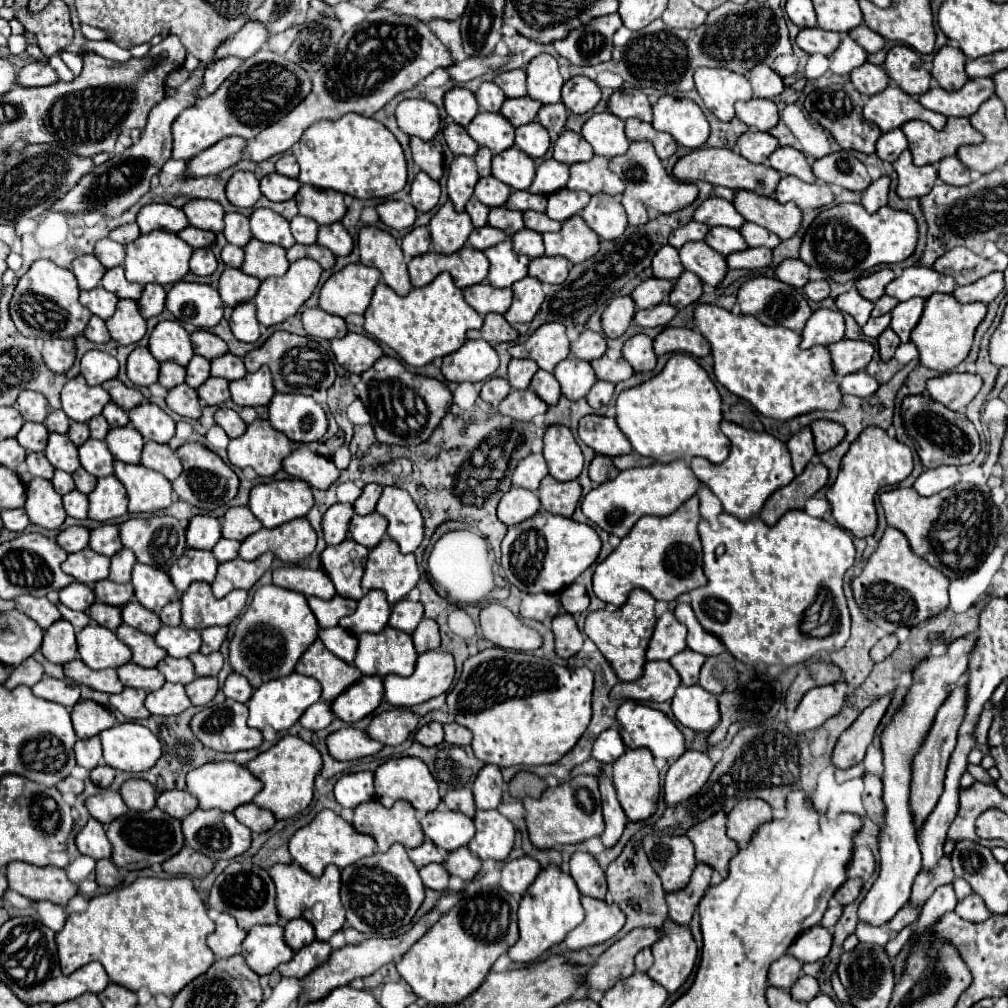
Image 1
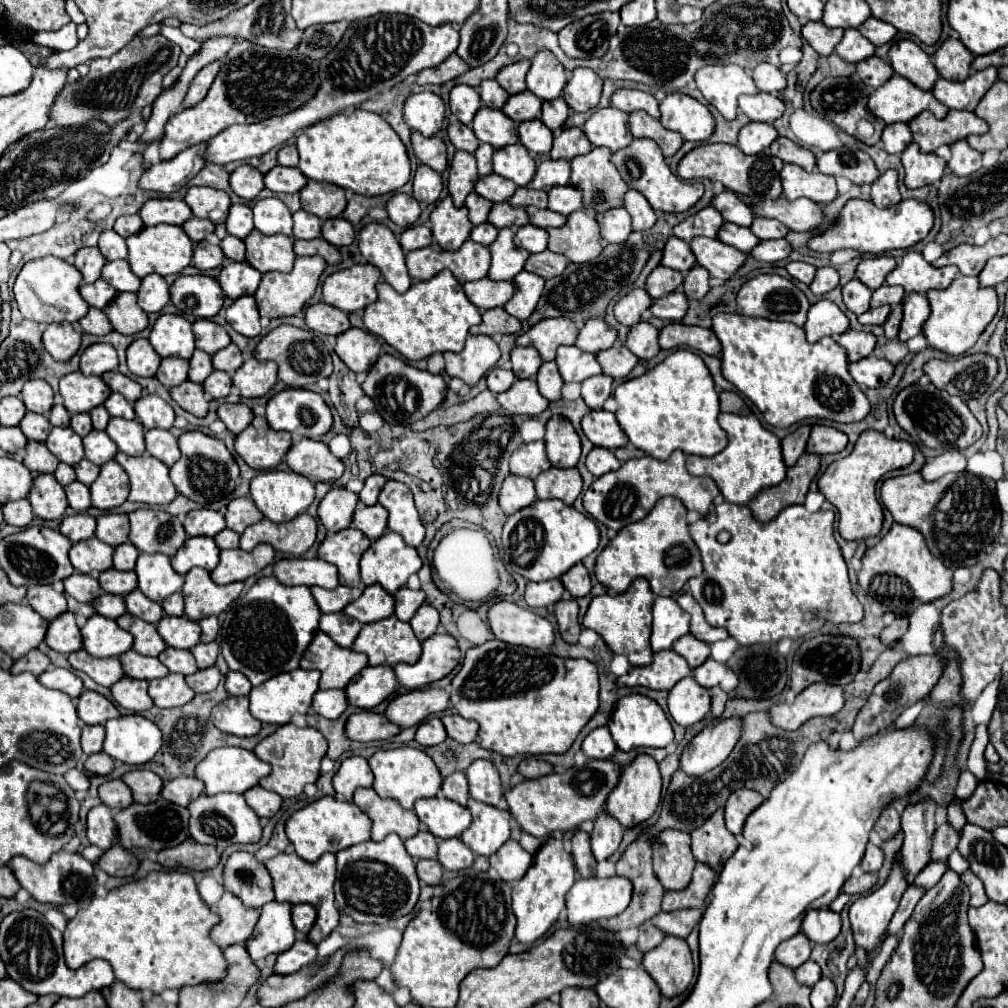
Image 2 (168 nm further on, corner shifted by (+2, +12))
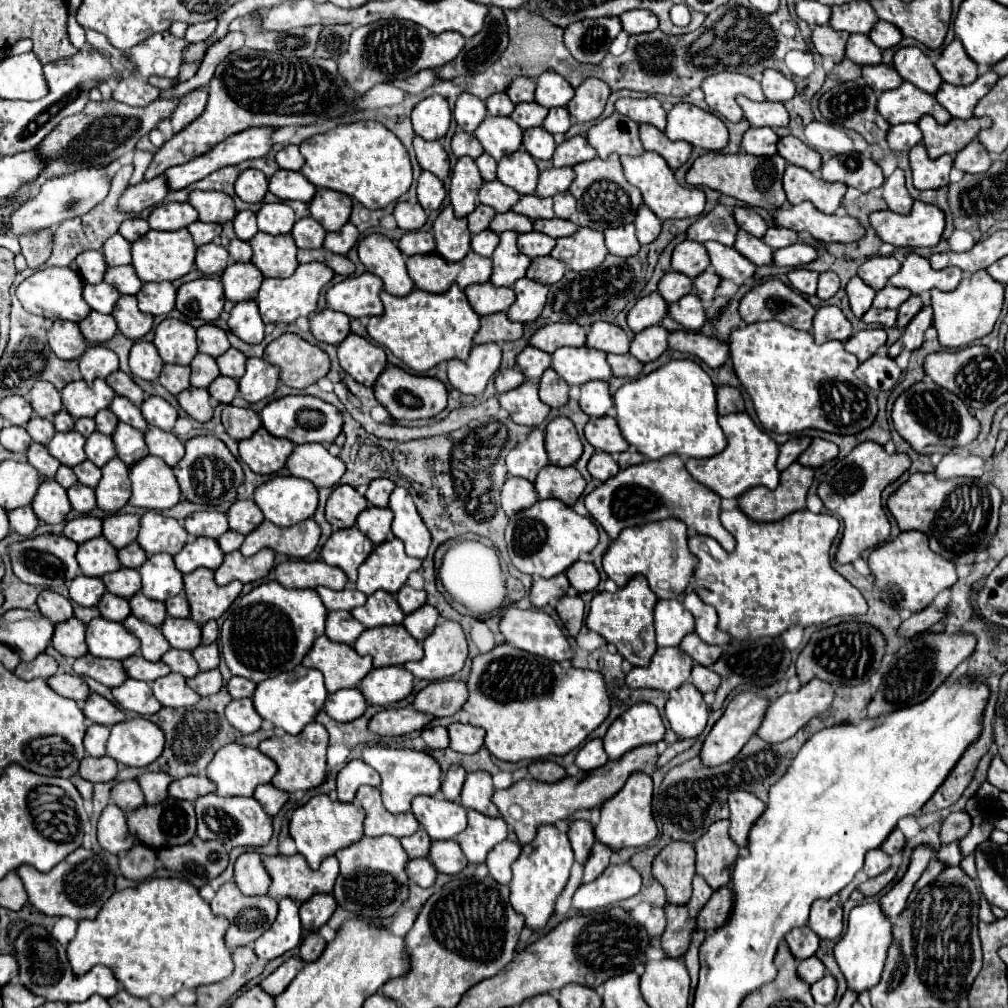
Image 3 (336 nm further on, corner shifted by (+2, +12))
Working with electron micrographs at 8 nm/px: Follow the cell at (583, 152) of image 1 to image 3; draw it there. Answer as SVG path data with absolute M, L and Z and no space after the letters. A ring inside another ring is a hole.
M574 136L556 148L552 162L556 168L562 168L562 166L574 166L592 160L594 156L596 150L588 144L588 140L584 136Z

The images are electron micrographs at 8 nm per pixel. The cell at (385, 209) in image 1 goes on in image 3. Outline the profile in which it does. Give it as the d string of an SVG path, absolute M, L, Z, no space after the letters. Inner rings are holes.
M398 202L394 208L394 218L398 222L398 228L406 232L416 232L426 224L426 212L420 204L412 202Z

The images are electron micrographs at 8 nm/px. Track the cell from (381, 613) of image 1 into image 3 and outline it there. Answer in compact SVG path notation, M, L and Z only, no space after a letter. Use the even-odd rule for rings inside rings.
M378 590L372 596L368 596L368 602L364 606L360 606L358 610L352 610L352 616L358 622L362 622L366 628L392 626L404 620L404 612L400 610L396 598L384 590Z

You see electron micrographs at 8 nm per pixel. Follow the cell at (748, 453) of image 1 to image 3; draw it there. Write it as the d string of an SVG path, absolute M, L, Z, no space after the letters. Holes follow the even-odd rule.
M746 412L720 416L720 426L728 438L728 446L722 454L716 454L712 458L686 460L686 470L692 474L692 478L708 486L720 498L738 498L742 492L754 486L766 486L774 490L780 476L780 472L776 470L778 444L766 432L762 432Z

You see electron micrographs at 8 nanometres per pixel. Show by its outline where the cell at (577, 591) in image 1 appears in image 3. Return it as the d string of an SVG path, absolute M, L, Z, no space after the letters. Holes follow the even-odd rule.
M590 560L576 562L576 566L572 566L572 568L566 570L566 576L568 576L570 584L578 590L578 594L596 590L598 582L600 582L600 574L598 574L596 566Z

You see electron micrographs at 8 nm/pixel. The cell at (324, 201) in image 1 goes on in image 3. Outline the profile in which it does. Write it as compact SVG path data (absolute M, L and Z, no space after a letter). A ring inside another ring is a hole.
M318 190L310 202L310 216L320 222L326 232L340 230L352 212L352 198L336 190Z

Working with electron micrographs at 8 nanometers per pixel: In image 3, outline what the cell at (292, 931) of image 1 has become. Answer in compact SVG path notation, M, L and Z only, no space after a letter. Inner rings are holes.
M316 894L300 906L300 920L306 930L316 930L330 920L336 910L336 900L332 894Z

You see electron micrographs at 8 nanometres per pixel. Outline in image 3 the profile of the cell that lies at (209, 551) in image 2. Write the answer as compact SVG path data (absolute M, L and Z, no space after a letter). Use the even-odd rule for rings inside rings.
M200 536L200 538L194 538L192 542L188 542L188 546L184 546L184 550L180 550L174 556L174 562L182 574L188 574L196 568L216 570L224 562L224 552L220 550L216 540Z

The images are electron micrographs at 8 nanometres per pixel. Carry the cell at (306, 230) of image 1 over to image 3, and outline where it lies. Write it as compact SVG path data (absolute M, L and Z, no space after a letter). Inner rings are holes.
M300 218L292 228L292 236L298 248L322 248L326 230L314 218Z

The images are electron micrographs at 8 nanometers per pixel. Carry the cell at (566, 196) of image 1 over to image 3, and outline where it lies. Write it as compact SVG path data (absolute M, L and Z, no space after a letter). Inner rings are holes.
M570 192L554 196L554 212L556 212L556 218L564 218L564 220L572 218L572 214L576 212L576 200L572 198Z

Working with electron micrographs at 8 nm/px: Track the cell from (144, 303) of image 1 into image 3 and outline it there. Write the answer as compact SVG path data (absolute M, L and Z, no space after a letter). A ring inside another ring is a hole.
M158 282L158 284L144 284L142 290L136 294L138 306L146 314L168 314L174 308L176 302L176 290L170 282Z

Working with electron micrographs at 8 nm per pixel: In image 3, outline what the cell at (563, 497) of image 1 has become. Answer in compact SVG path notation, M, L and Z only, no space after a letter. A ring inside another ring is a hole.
M550 464L544 470L540 470L534 486L538 498L558 498L566 506L574 506L586 488L586 480L574 466L558 468Z

